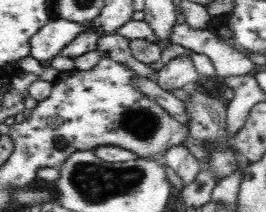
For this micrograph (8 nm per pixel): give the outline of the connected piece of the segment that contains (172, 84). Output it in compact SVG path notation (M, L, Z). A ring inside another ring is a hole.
M191 53L171 58L159 69L157 84L165 90L182 88L191 93L200 83L200 75L195 68L195 60L191 59Z

